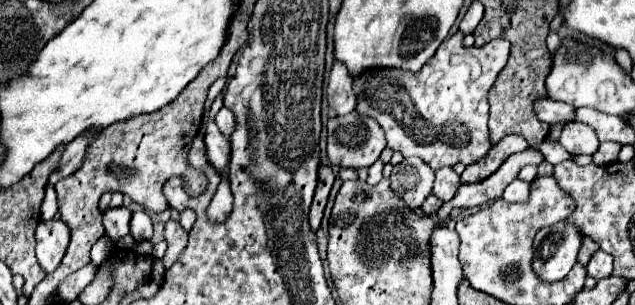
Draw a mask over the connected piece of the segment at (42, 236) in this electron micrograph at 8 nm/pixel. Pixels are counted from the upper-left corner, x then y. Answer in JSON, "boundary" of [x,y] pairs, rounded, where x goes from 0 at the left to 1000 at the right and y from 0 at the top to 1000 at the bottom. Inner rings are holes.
{"boundary":[[[63,725],[57,744],[57,836],[72,895],[82,895],[98,856],[110,790],[110,744],[101,725]]]}

